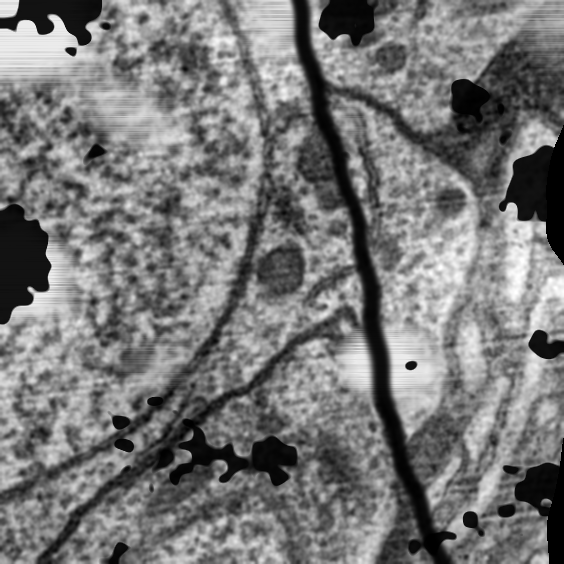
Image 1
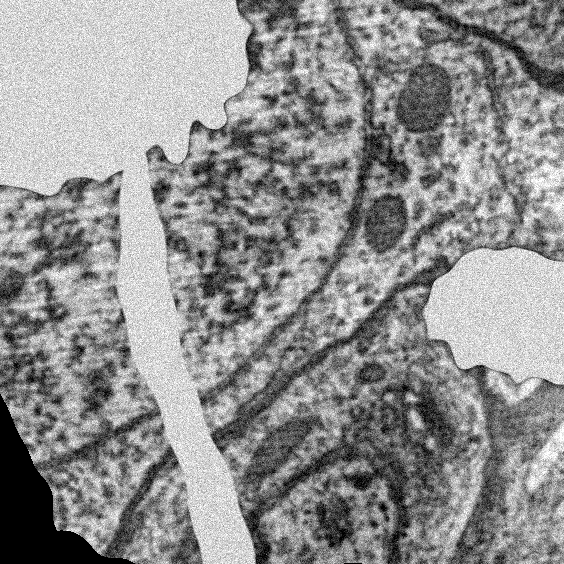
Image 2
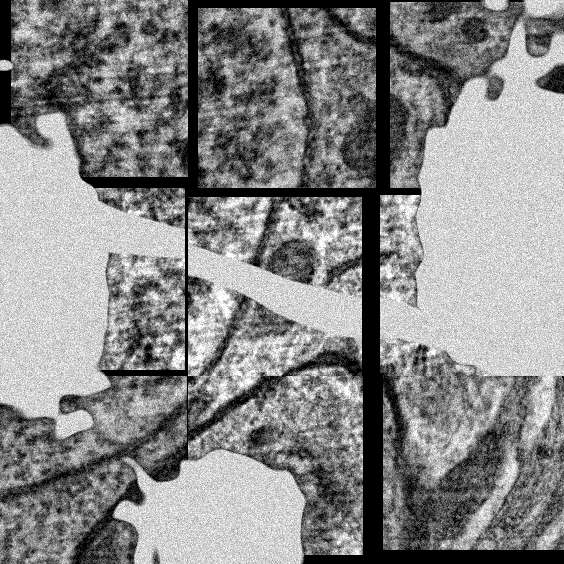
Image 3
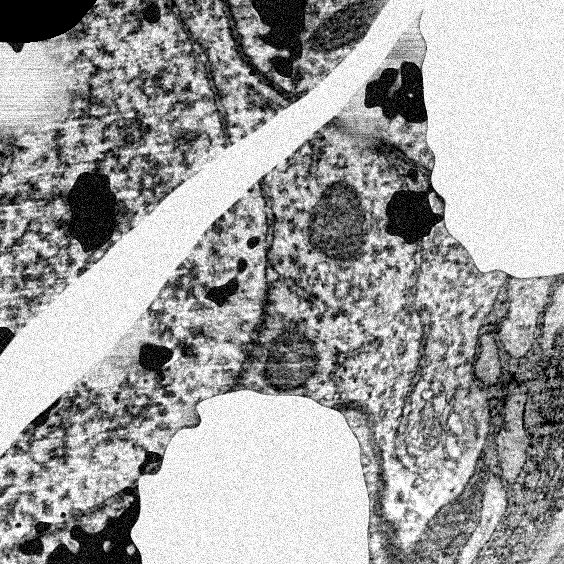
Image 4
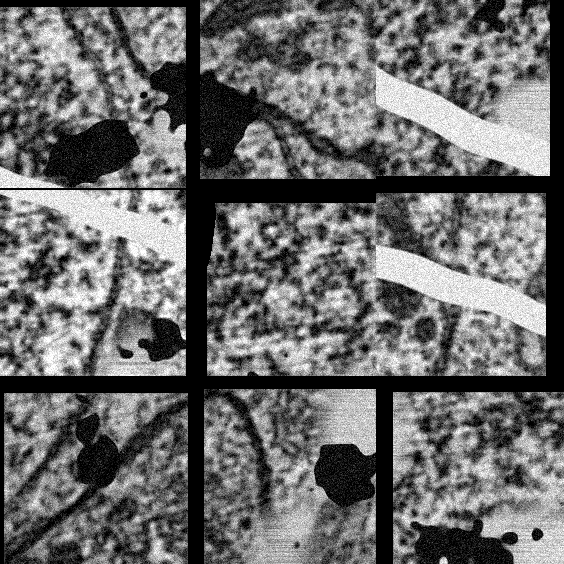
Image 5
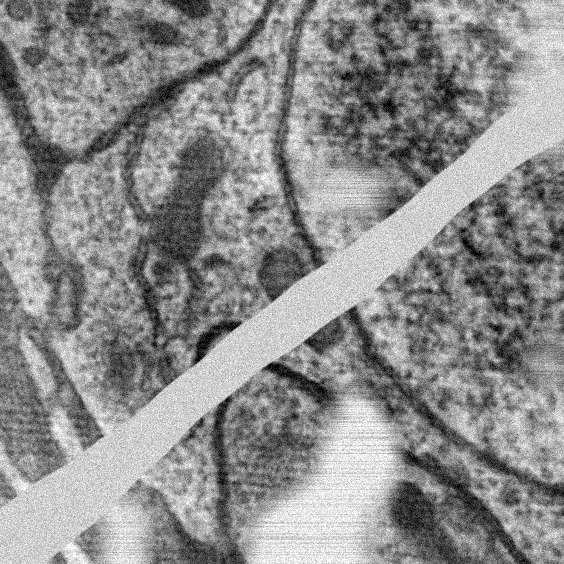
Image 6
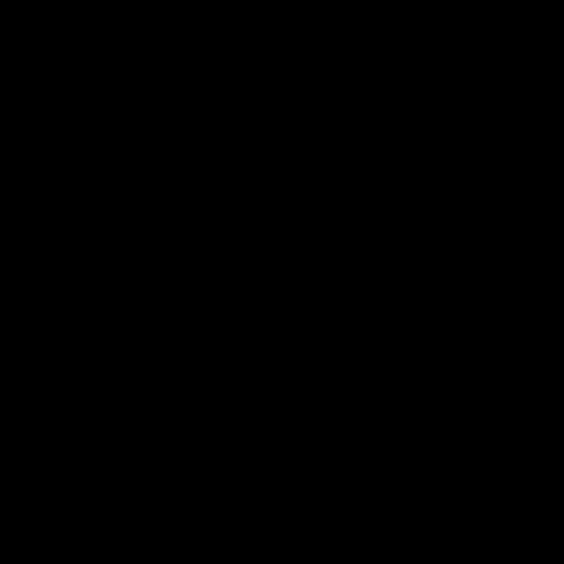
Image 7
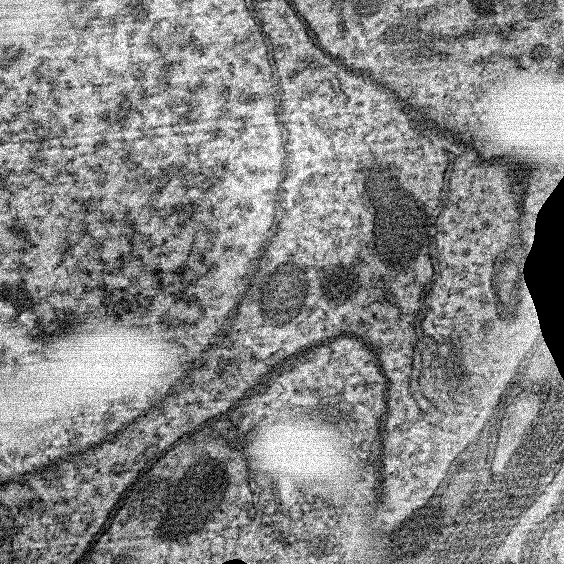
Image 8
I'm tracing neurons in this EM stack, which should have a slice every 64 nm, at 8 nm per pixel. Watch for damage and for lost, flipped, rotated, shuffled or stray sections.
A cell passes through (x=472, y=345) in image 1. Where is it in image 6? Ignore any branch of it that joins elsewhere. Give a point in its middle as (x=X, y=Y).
(x=64, y=308)

